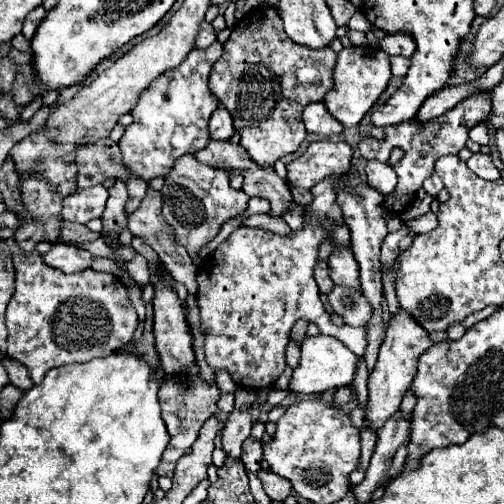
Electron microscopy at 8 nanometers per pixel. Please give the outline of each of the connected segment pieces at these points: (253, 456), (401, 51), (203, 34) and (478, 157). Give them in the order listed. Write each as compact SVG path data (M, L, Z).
M248 438L248 444L244 444L244 448L242 448L240 460L244 462L244 466L246 466L246 470L250 474L258 474L260 468L262 468L260 466L262 464L262 444L252 440L252 438Z
M390 34L384 40L380 40L380 50L388 52L390 56L404 56L410 58L416 50L416 44L412 42L410 36L404 34Z
M202 22L200 24L200 34L196 38L196 46L198 48L208 48L214 42L216 42L216 30L212 28L210 22Z
M482 152L472 154L472 158L466 164L468 164L468 168L476 176L480 176L484 180L496 180L496 178L500 178L500 170L492 164L492 158L488 154L482 154Z

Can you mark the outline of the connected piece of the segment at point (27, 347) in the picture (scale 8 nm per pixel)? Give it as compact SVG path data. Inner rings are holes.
M14 238L4 240L12 252L16 268L16 290L8 302L6 328L8 328L7 356L24 364L34 384L40 384L50 368L88 362L96 356L108 356L128 344L134 336L138 314L128 300L126 286L118 276L106 272L80 272L64 274L44 264L42 254L32 250L26 254L20 250ZM64 326L64 328L62 328ZM70 326L78 326L78 334L70 334Z

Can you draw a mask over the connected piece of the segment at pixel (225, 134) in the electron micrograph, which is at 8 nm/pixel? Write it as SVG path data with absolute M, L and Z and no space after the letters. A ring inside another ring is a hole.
M218 108L210 118L210 136L212 140L228 140L234 134L232 116L226 108Z

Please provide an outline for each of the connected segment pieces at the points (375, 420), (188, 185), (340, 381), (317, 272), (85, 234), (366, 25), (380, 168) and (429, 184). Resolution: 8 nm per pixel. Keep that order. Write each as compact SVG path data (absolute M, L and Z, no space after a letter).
M398 308L398 312L392 314L386 328L384 344L378 354L376 368L368 378L368 420L372 420L372 426L376 430L382 428L384 422L398 410L404 392L410 388L416 376L418 358L432 346L434 342L428 338L428 332L404 308Z
M194 154L180 156L170 172L164 176L162 194L162 216L174 230L176 242L188 250L196 260L196 252L208 244L220 230L220 226L246 210L250 196L244 190L234 190L230 186L232 172L226 168L214 168L200 162Z
M306 336L302 344L302 356L300 356L300 366L294 370L292 380L290 380L290 390L300 392L300 394L320 394L326 390L334 390L338 386L348 386L352 384L358 368L358 356L344 346L340 340L332 336Z
M318 262L316 268L314 268L314 278L318 282L318 288L322 294L330 294L330 290L334 288L332 280L330 280L330 274L328 274L328 264L326 262Z
M76 222L62 224L62 240L64 242L88 242L94 238L98 238L98 234L92 234L84 224L76 224Z
M357 11L348 23L348 28L366 33L371 29L370 23L366 20L364 14Z
M368 160L366 162L366 182L380 194L388 196L396 188L396 172L390 164Z
M432 174L432 176L424 182L424 190L426 190L432 198L436 198L442 188L444 188L444 184L442 184L442 180L440 180L436 174Z

